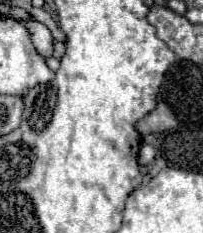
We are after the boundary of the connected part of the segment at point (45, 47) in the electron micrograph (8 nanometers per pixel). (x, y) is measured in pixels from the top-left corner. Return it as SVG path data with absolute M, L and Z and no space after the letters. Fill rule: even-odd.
M29 17L29 19L17 19L17 21L19 21L23 27L29 29L29 33L31 33L31 43L35 45L35 49L39 51L39 55L45 57L45 59L51 57L51 55L53 55L53 43L55 43L51 31L49 31L43 23L35 21L33 17Z

